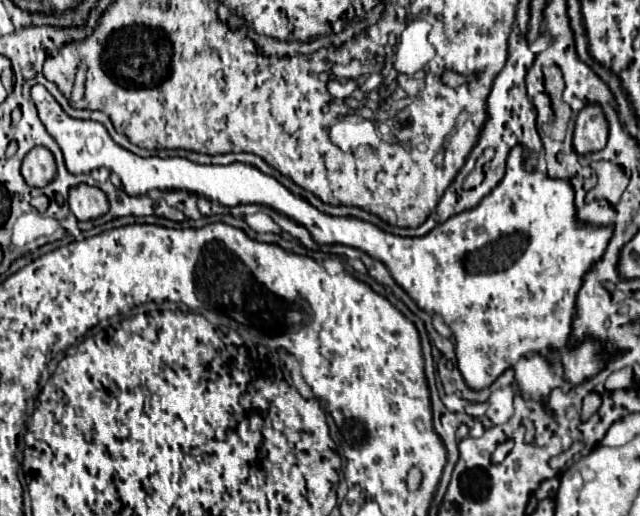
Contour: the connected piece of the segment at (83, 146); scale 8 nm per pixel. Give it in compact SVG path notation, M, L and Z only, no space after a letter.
M33 86L31 94L41 122L63 150L65 166L71 174L87 174L105 166L121 178L125 192L131 196L149 190L179 188L223 206L263 204L303 224L319 244L337 242L353 246L381 260L393 280L421 310L441 314L453 330L457 366L473 390L491 386L503 370L511 368L527 352L555 348L573 386L595 376L605 362L601 346L595 340L587 340L575 350L567 344L575 314L575 296L589 266L603 256L611 240L611 228L579 224L575 218L573 188L565 180L551 180L541 172L529 172L521 146L511 150L503 180L477 208L451 216L425 236L403 238L353 216L323 214L273 176L249 164L203 166L187 158L141 158L115 144L103 124L67 116L45 86Z

